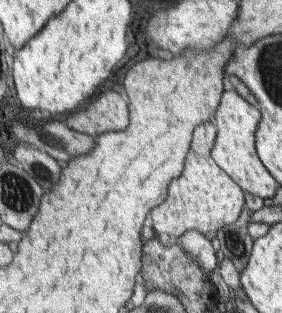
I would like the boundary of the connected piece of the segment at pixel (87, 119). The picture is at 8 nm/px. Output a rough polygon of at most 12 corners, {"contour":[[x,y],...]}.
{"contour":[[103,89],[65,123],[93,138],[130,125],[129,105]]}

